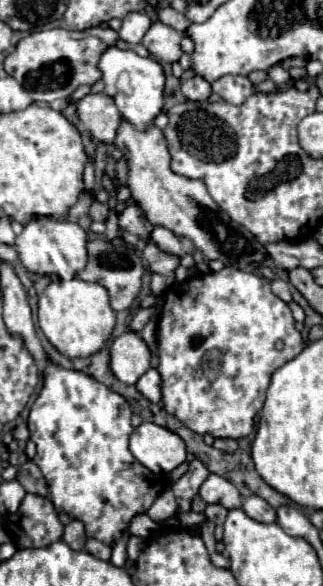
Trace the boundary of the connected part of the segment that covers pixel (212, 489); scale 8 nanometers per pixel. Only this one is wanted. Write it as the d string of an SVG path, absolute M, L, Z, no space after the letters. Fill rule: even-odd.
M210 473L208 479L200 485L198 495L206 501L206 503L220 503L228 509L236 509L242 507L242 495L238 493L238 489L224 477Z

